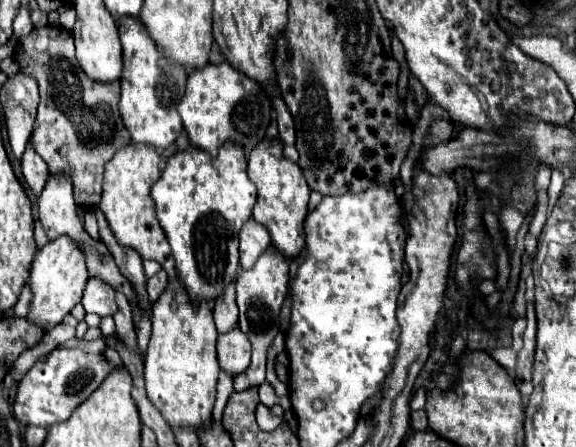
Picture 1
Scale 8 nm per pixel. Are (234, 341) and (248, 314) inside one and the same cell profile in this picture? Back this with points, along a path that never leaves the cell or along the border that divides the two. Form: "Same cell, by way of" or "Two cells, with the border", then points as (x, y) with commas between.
Two cells, with the border (238, 327), (241, 332), (244, 332), (244, 335), (249, 337), (249, 342), (252, 344), (251, 361), (247, 371), (243, 373)

